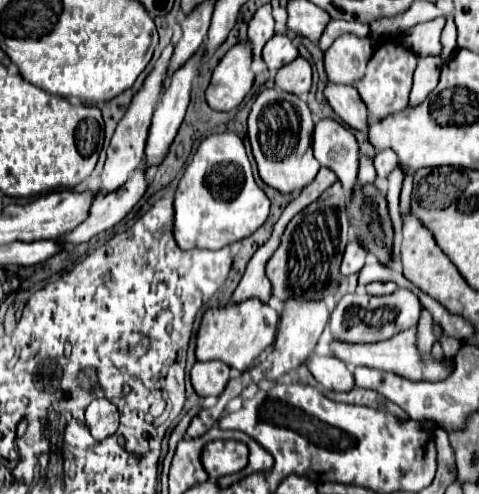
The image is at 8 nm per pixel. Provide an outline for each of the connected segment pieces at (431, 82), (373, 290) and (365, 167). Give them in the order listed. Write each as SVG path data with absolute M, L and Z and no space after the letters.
M431 55L419 57L409 105L417 105L417 103L425 101L425 97L438 84L441 66L442 61L440 57L433 57Z
M393 281L372 282L365 287L365 291L367 291L369 295L373 296L389 295L389 293L393 293L395 289L397 289L397 285L395 285Z
M361 155L361 157L359 157L359 181L361 181L361 185L375 181L373 159L367 157L367 155Z

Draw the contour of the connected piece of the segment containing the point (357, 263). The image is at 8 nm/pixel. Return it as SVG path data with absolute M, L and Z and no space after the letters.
M351 241L345 249L345 255L343 255L343 263L341 263L341 275L353 275L353 273L359 273L361 267L365 265L365 249L361 247L359 241Z

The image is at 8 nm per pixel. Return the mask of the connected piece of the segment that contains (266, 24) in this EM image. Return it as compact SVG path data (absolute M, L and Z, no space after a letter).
M271 5L259 7L253 15L253 19L249 21L249 41L253 45L255 59L261 57L263 45L275 35L273 25L275 25L275 21L273 21L273 15L271 15Z

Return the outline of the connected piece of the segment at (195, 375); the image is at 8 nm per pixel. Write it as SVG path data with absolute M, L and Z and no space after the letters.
M221 361L195 363L191 369L191 385L199 397L221 395L229 381L229 367Z

